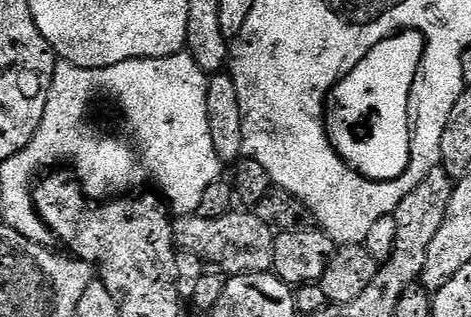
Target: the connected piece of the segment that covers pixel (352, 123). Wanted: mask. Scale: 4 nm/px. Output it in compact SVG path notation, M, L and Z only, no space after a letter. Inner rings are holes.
M415 35L391 37L377 44L367 53L365 60L345 76L327 95L327 109L329 110L329 122L327 124L330 139L334 141L334 146L341 148L343 154L349 155L354 162L359 162L364 166L365 172L374 172L375 181L380 182L382 178L397 176L402 179L405 161L405 148L407 141L404 135L404 93L405 86L410 82L412 62L418 61L420 51L420 41ZM343 130L355 130L355 138L359 143L353 145L345 144Z

